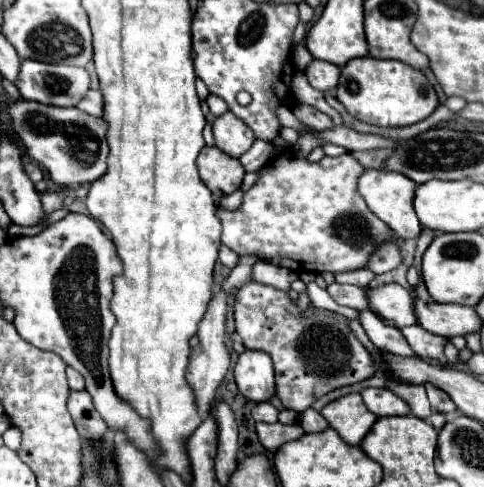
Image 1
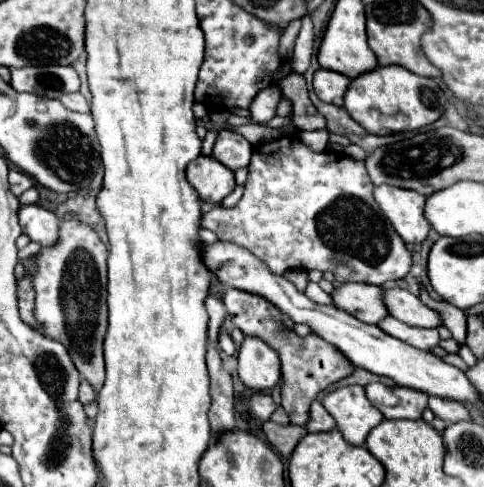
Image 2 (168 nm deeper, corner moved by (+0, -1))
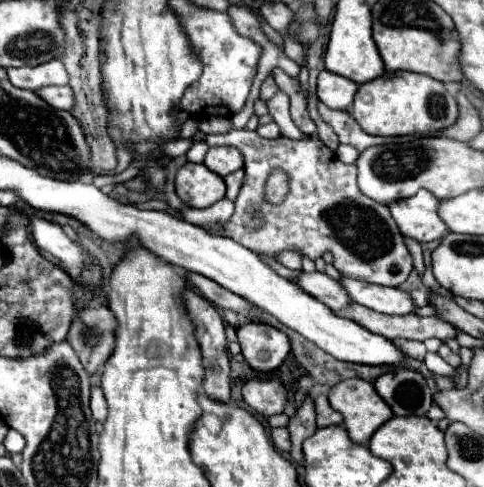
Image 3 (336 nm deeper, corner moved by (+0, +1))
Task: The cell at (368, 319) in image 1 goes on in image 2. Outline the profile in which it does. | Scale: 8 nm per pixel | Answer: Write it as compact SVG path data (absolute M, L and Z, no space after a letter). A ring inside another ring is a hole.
M309 283L307 289L305 289L305 295L307 295L313 303L317 303L317 305L327 305L327 307L339 309L339 307L333 303L333 299L329 299L329 293L325 293L317 283Z

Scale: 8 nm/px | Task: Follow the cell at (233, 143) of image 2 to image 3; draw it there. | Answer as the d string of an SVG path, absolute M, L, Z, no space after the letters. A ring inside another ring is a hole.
M211 147L203 165L215 171L219 177L227 177L229 173L243 167L243 155L235 147Z

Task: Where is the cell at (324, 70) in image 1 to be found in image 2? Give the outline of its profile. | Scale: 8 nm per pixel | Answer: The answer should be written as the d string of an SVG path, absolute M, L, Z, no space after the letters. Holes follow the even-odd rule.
M317 69L313 75L313 89L319 99L335 105L343 105L343 95L347 91L349 79L337 71Z

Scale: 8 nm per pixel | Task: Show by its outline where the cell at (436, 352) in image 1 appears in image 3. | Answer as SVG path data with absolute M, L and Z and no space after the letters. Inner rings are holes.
M357 303L347 305L345 309L337 311L335 315L351 319L359 325L363 325L367 331L387 337L387 339L417 339L425 341L429 337L435 337L439 341L449 341L457 337L457 329L451 329L451 325L443 325L443 321L435 321L435 317L417 317L417 315L383 315L377 311L371 311L367 307L361 307Z

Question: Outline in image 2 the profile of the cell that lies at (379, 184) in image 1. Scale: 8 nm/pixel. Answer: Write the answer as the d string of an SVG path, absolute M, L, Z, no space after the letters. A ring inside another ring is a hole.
M379 185L373 189L373 197L405 243L417 245L425 241L431 225L423 217L423 195L411 189Z

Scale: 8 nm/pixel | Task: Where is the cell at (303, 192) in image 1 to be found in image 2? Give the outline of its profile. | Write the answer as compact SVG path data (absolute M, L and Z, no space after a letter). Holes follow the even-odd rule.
M285 135L285 137L279 137L275 141L267 141L267 143L261 143L259 147L253 147L253 157L251 157L251 163L249 163L249 177L247 177L247 183L245 183L245 193L243 197L239 199L239 203L231 209L223 207L223 205L215 205L215 209L207 211L203 215L203 227L213 231L221 241L229 241L229 243L235 243L239 247L245 247L247 251L251 251L259 261L263 261L271 273L275 275L283 275L285 271L291 271L291 269L319 269L319 271L331 271L337 281L341 283L347 283L347 281L359 281L359 283L371 283L371 285L383 285L385 281L391 281L391 279L401 279L409 273L411 269L411 253L407 251L403 239L393 231L393 225L389 223L389 219L383 215L383 211L379 209L379 205L375 203L373 199L373 183L367 175L367 167L365 167L365 161L355 161L351 159L349 155L345 153L335 153L335 151L323 151L323 153L315 153L311 151L309 147L305 147L297 137L291 137L291 135Z

